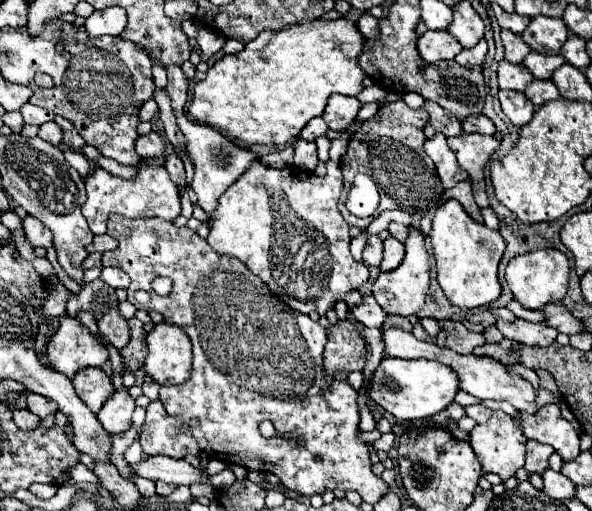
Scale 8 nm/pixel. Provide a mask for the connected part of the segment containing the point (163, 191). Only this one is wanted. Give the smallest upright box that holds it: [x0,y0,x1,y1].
[82,163,180,235]

